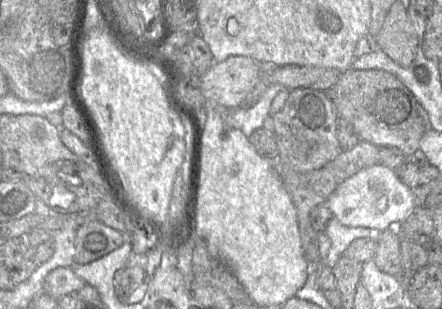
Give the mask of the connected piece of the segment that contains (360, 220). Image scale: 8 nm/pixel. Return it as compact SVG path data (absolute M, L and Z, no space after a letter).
M377 164L364 168L343 181L323 204L326 204L341 224L369 228L376 233L401 224L416 206L417 200L398 178L395 170Z

